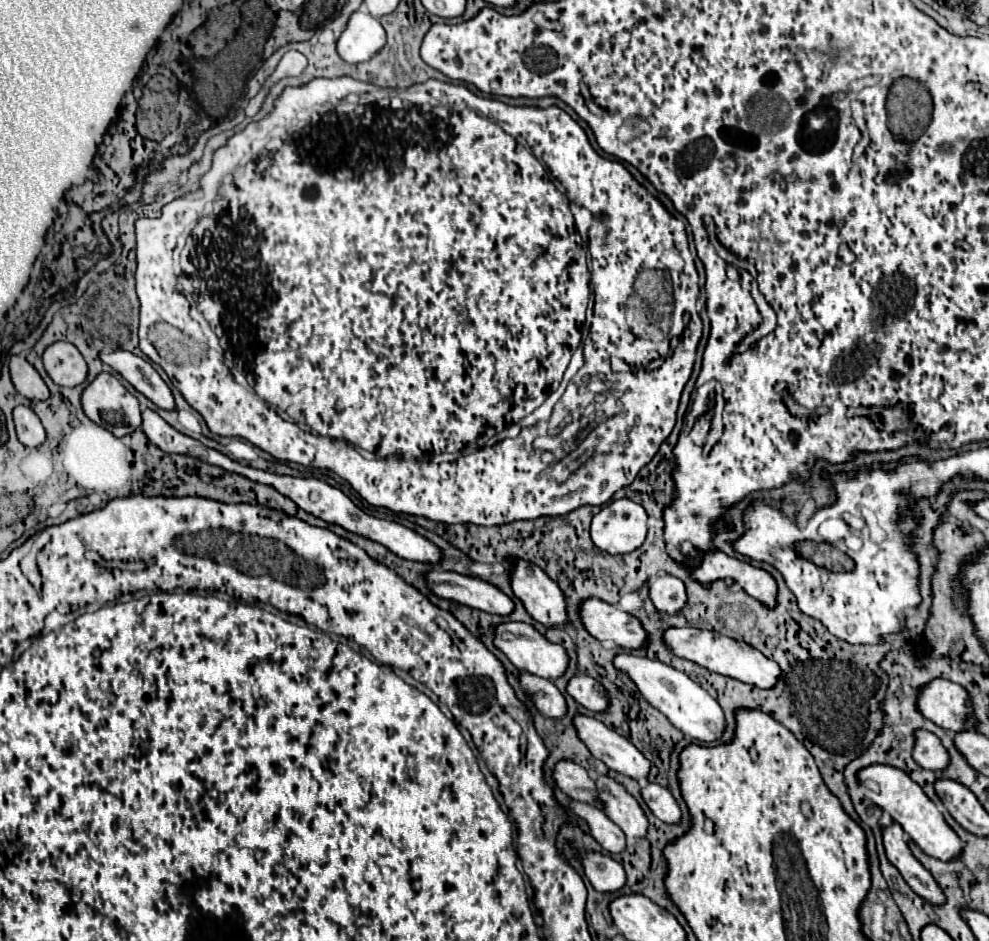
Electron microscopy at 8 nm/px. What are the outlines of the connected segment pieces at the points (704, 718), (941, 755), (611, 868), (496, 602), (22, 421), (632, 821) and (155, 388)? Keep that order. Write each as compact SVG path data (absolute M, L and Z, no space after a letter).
M621 654L615 660L615 668L629 674L629 678L635 682L643 698L655 706L659 712L663 712L669 722L679 728L685 736L699 740L699 742L715 742L725 732L725 714L723 708L715 698L711 698L697 682L693 682L685 672L679 672L663 662L639 658L633 654Z
M917 730L915 738L917 742L915 742L913 758L921 768L941 772L949 766L949 752L933 732Z
M587 852L583 856L583 868L597 892L617 892L625 886L625 868L611 856Z
M431 570L427 574L427 584L441 598L455 600L459 604L465 604L489 614L509 616L515 610L515 602L507 594L503 594L497 586L479 578L461 576L455 572Z
M17 406L13 410L17 436L25 446L41 446L45 442L45 430L37 414L27 406Z
M599 776L597 790L599 800L605 804L605 814L625 832L625 836L631 840L645 838L649 820L639 802L623 788L623 784L609 776Z
M115 350L111 354L101 352L101 360L109 364L115 372L119 372L137 392L147 396L153 404L169 412L175 410L175 400L169 386L149 362L125 350Z

